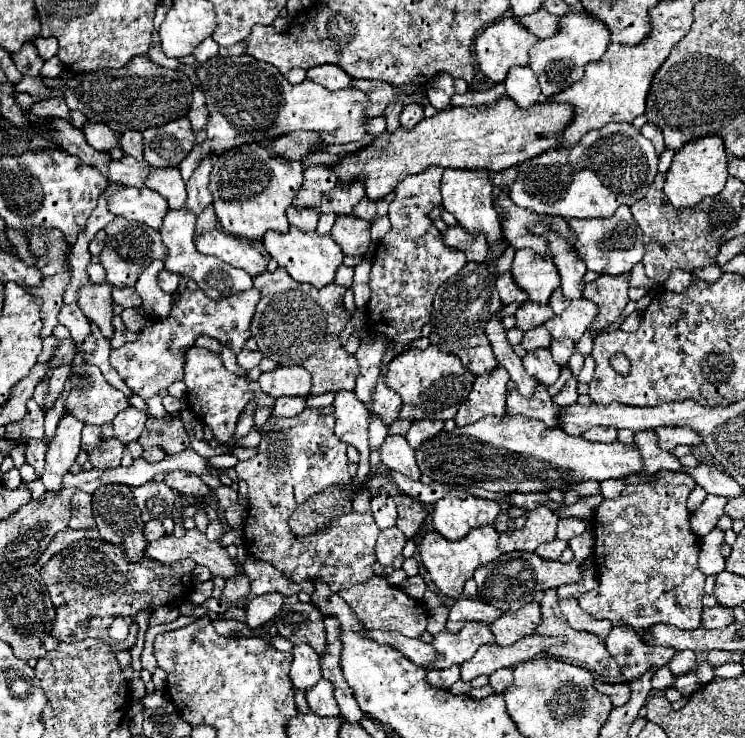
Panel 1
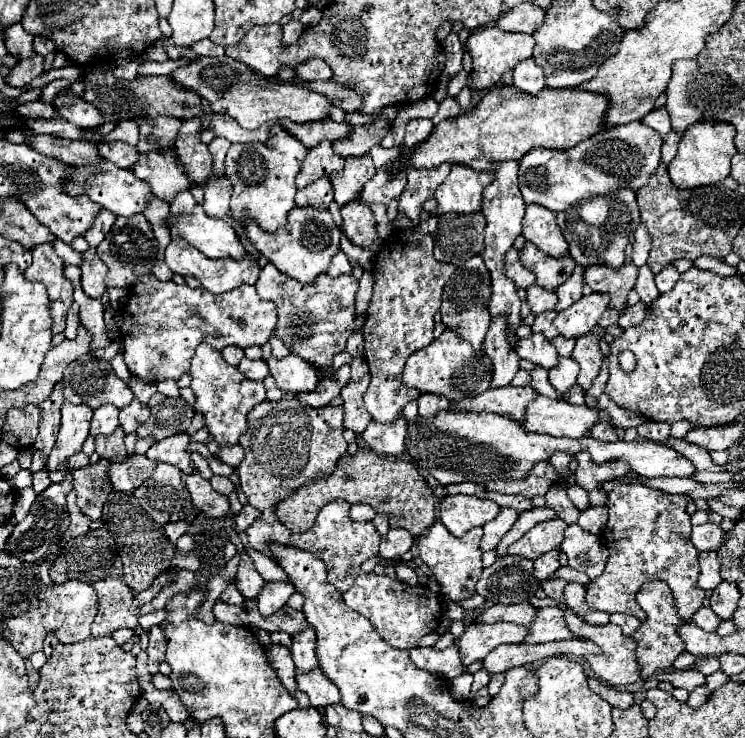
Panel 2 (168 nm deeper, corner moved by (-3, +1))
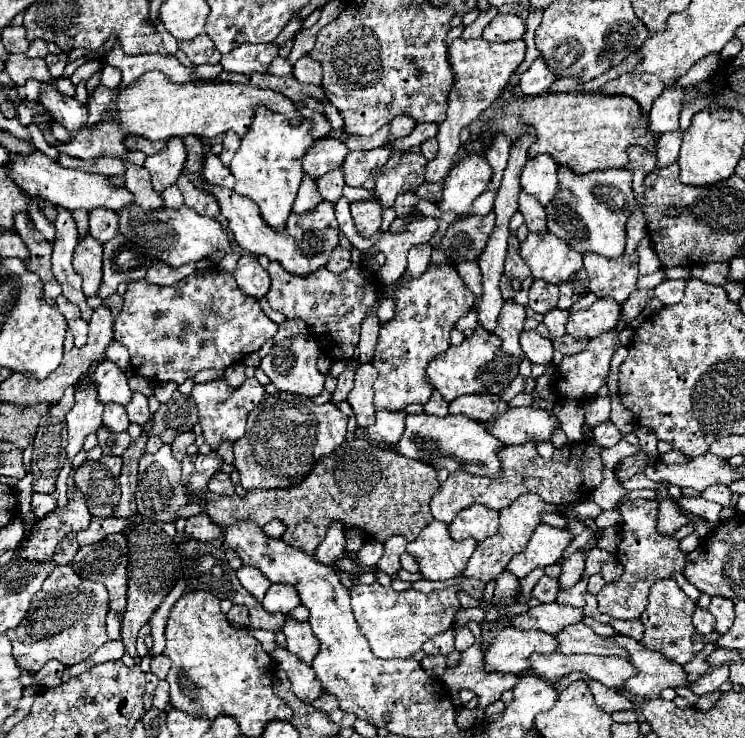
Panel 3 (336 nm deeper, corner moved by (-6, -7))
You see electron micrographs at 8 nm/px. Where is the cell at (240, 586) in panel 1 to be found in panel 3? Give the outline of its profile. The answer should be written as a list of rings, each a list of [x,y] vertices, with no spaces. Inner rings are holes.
[[[242,566],[238,572],[236,572],[240,584],[260,602],[266,594],[266,590],[270,588],[270,580],[266,576],[262,576],[262,572],[254,566]]]

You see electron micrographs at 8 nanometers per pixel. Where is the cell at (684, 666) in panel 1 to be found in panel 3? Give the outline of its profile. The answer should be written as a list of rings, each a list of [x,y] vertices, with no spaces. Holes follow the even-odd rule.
[[[706,644],[706,648],[694,658],[690,660],[688,664],[684,664],[684,672],[690,676],[690,678],[698,678],[702,674],[706,674],[710,670],[710,664],[706,662],[706,656],[716,648],[716,644]]]

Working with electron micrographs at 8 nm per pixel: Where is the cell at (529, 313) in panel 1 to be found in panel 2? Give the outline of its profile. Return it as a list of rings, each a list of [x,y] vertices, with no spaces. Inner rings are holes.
[[[533,284],[531,288],[527,288],[527,302],[531,306],[531,312],[537,316],[541,312],[553,310],[557,304],[557,296],[555,292],[547,292],[545,288],[539,288],[537,284]]]

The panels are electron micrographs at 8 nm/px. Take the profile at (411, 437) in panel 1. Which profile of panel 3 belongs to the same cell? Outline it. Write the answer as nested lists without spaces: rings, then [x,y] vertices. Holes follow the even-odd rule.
[[[432,392],[432,398],[424,404],[424,412],[434,414],[434,416],[446,416],[448,414],[448,402],[442,400],[440,392]]]

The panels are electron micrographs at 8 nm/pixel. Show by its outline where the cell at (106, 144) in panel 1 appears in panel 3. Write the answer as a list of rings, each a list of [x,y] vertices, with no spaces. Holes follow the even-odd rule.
[[[44,86],[40,90],[40,104],[50,112],[50,116],[60,122],[70,134],[82,130],[88,122],[86,104],[78,102],[72,96],[58,92],[54,86]]]

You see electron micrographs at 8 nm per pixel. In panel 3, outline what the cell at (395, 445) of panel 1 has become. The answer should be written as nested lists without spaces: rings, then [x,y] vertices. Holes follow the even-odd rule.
[[[376,412],[376,422],[366,430],[368,440],[378,442],[380,446],[392,448],[398,444],[406,428],[406,412]]]

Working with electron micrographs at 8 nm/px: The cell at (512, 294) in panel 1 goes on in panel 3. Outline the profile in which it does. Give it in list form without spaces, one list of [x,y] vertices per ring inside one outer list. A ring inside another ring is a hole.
[[[510,236],[510,240],[508,240],[508,256],[506,256],[506,262],[504,262],[504,276],[510,278],[510,280],[524,282],[526,278],[530,278],[530,270],[526,268],[522,258],[518,256],[518,246],[520,246],[520,242],[516,240],[516,236]]]

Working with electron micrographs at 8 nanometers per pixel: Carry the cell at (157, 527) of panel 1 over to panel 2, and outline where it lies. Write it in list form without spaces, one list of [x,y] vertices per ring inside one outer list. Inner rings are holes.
[[[179,520],[179,522],[173,522],[173,524],[169,522],[169,524],[165,524],[165,534],[169,536],[169,540],[177,542],[187,532],[187,526],[189,526],[187,520]]]

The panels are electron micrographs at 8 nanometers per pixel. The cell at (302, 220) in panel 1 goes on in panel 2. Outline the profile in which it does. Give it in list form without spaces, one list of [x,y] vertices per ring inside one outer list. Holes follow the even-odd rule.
[[[319,178],[303,188],[295,196],[297,206],[313,206],[313,208],[327,208],[333,202],[333,188],[329,178]]]

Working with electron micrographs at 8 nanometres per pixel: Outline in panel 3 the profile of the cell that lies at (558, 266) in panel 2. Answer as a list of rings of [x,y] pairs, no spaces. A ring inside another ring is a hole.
[[[550,232],[542,236],[530,234],[526,242],[520,244],[520,256],[534,278],[550,284],[562,284],[582,268],[582,254],[566,248],[566,244],[550,236]]]

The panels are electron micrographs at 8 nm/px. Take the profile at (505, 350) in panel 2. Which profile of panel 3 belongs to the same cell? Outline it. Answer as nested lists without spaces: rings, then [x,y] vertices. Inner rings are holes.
[[[506,302],[498,316],[498,328],[494,330],[494,334],[502,340],[500,350],[510,354],[516,360],[524,360],[524,352],[520,350],[520,344],[518,344],[518,336],[524,328],[524,320],[526,320],[524,306]]]

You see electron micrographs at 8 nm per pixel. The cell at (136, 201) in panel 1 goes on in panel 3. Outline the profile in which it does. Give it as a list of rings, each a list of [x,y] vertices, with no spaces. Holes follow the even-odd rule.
[[[34,152],[30,156],[22,154],[10,154],[10,176],[14,176],[30,196],[42,196],[44,200],[50,200],[52,204],[58,204],[66,210],[94,210],[94,208],[106,208],[112,212],[120,212],[124,208],[130,208],[134,204],[134,194],[128,192],[124,186],[116,186],[110,176],[104,174],[88,174],[84,170],[66,168],[60,162],[54,162],[42,152]]]

